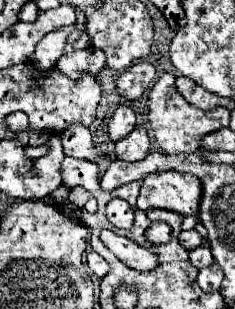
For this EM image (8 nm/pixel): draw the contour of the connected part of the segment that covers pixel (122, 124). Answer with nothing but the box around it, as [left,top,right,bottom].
[108,103,136,141]

